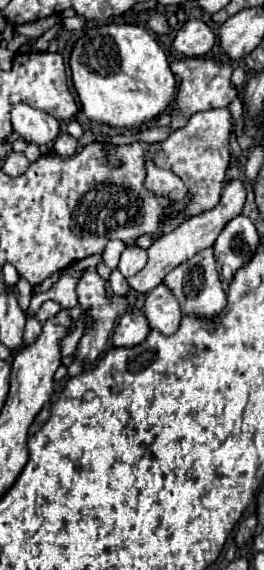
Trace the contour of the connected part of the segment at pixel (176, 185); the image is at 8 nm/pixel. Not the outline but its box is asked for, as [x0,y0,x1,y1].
[145,159,187,201]

